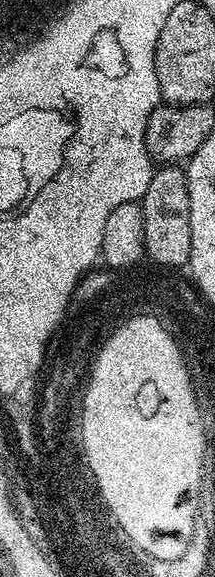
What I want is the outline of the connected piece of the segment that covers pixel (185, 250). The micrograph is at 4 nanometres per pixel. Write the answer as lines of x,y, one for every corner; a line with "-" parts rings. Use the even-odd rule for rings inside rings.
163,165
152,170
149,189
145,189
141,202
145,217
143,250
146,258
160,263
163,267
186,268
191,262
191,246
193,245
186,170
179,165

